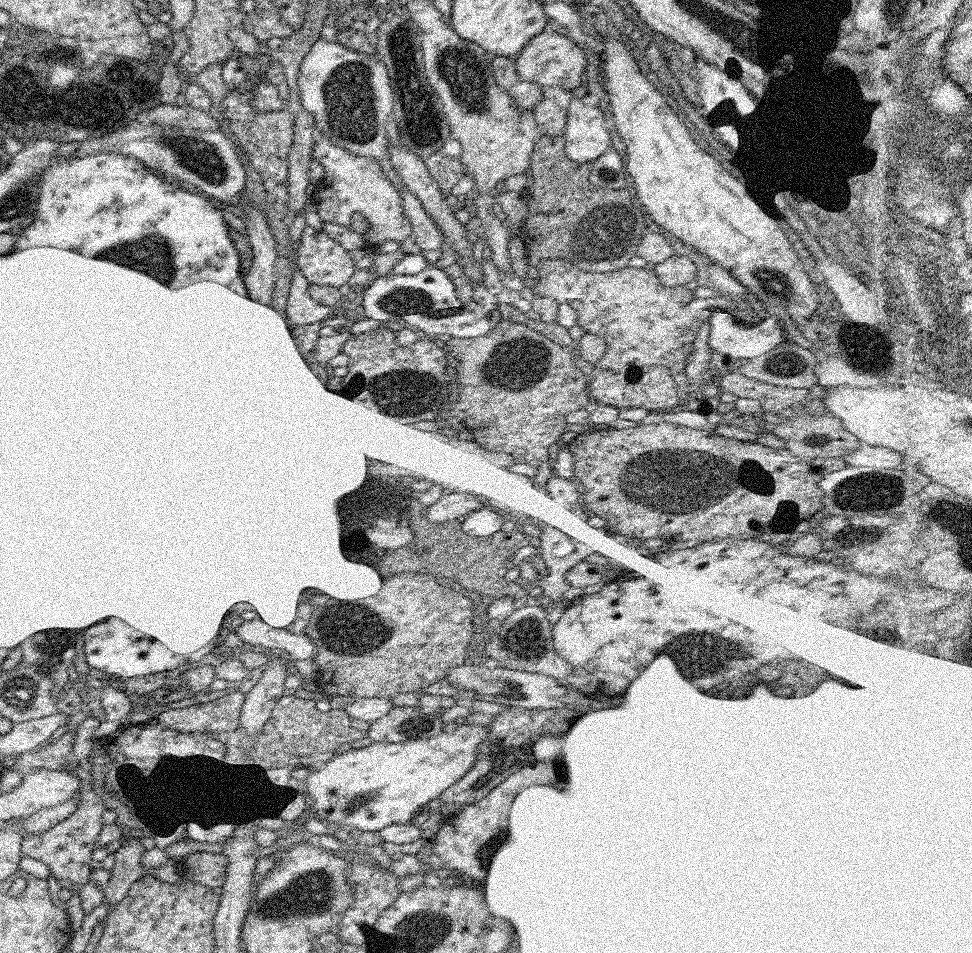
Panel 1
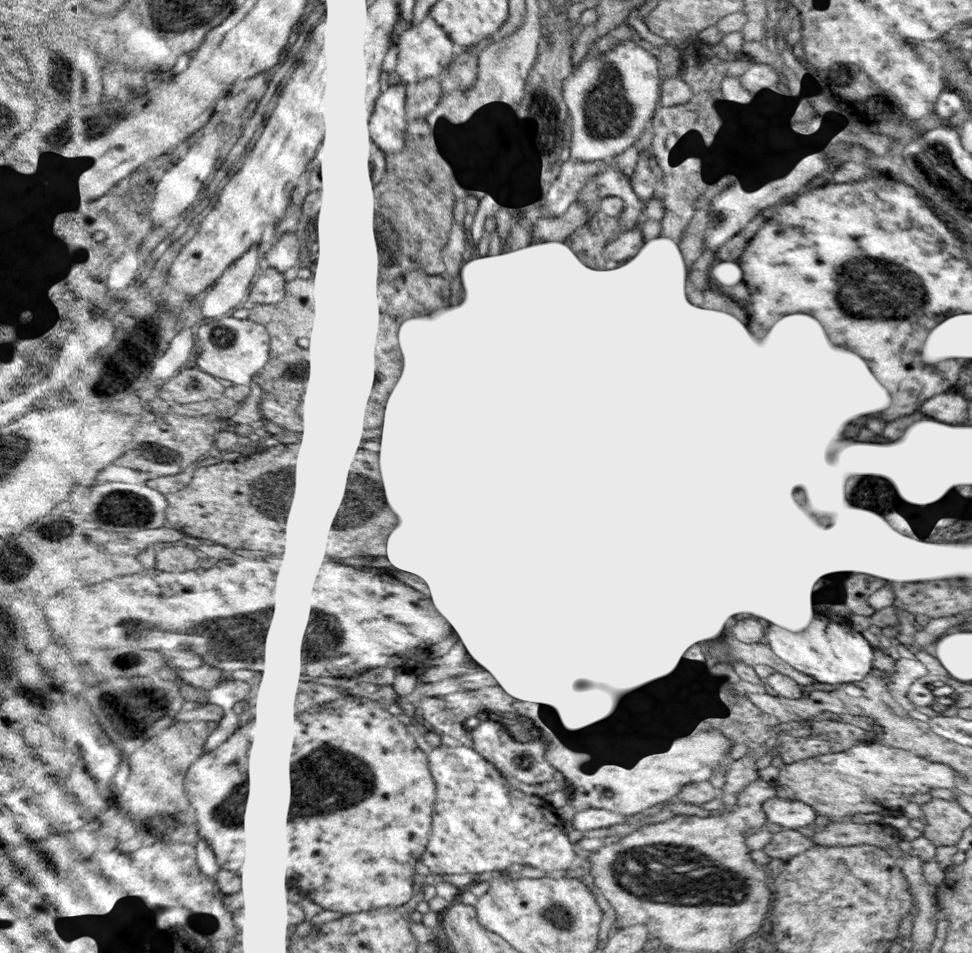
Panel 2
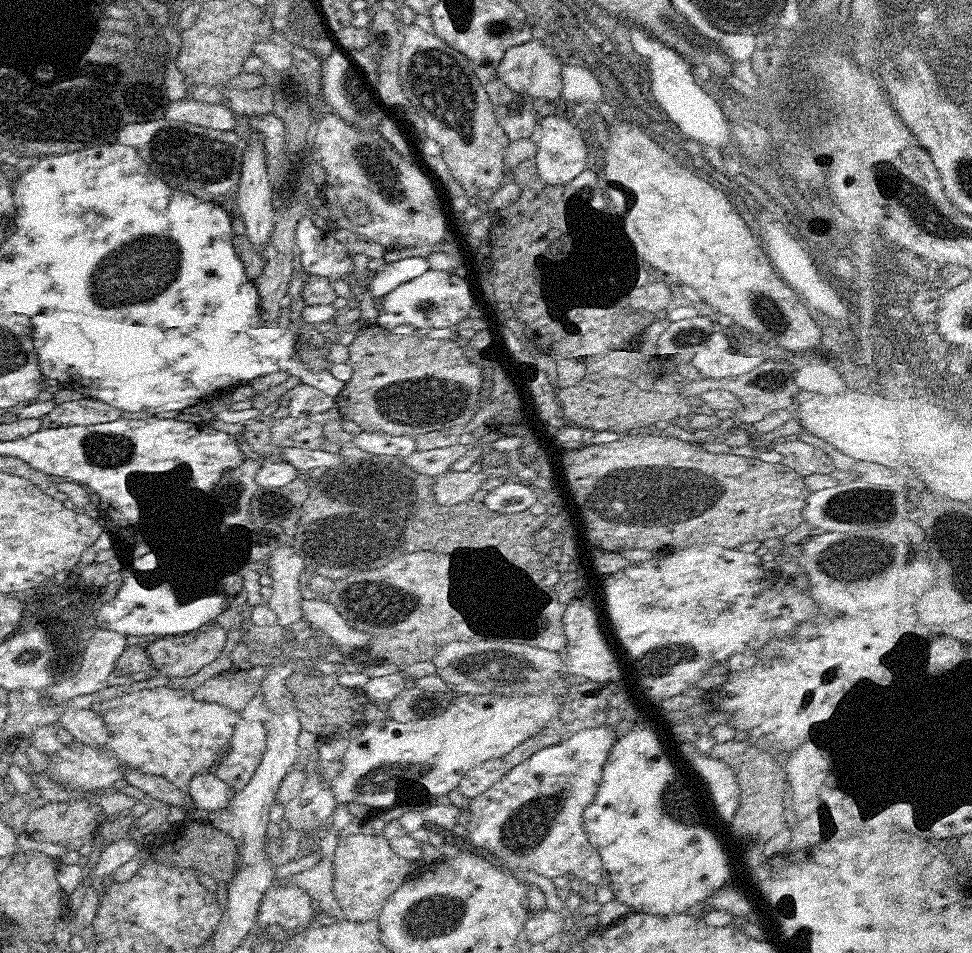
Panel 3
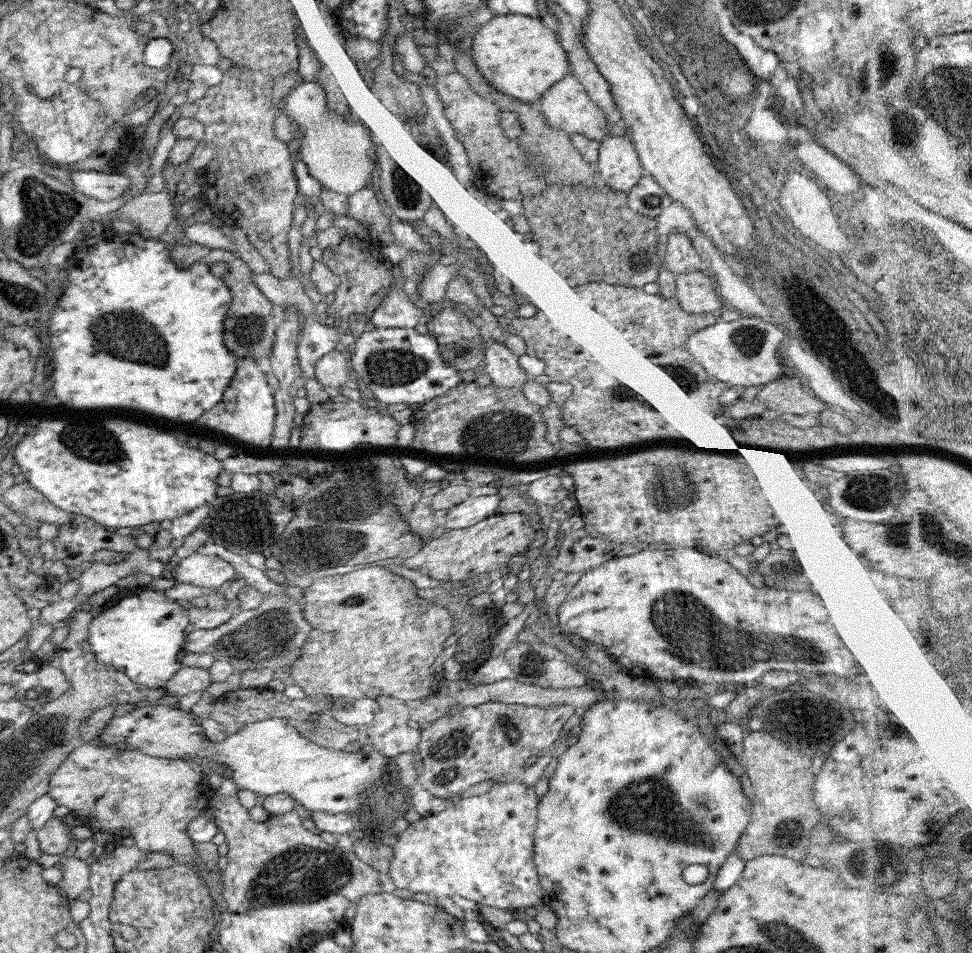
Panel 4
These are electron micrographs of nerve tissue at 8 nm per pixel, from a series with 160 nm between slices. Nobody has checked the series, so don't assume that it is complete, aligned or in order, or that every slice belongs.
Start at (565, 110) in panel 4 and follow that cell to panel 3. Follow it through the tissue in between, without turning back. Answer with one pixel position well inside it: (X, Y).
(530, 69)

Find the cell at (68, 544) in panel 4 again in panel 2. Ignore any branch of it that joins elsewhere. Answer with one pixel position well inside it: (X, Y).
(854, 593)

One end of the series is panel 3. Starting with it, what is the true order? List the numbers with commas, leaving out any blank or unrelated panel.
3, 1, 2, 4

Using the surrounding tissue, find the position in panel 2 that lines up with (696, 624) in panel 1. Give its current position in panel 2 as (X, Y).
(317, 611)

